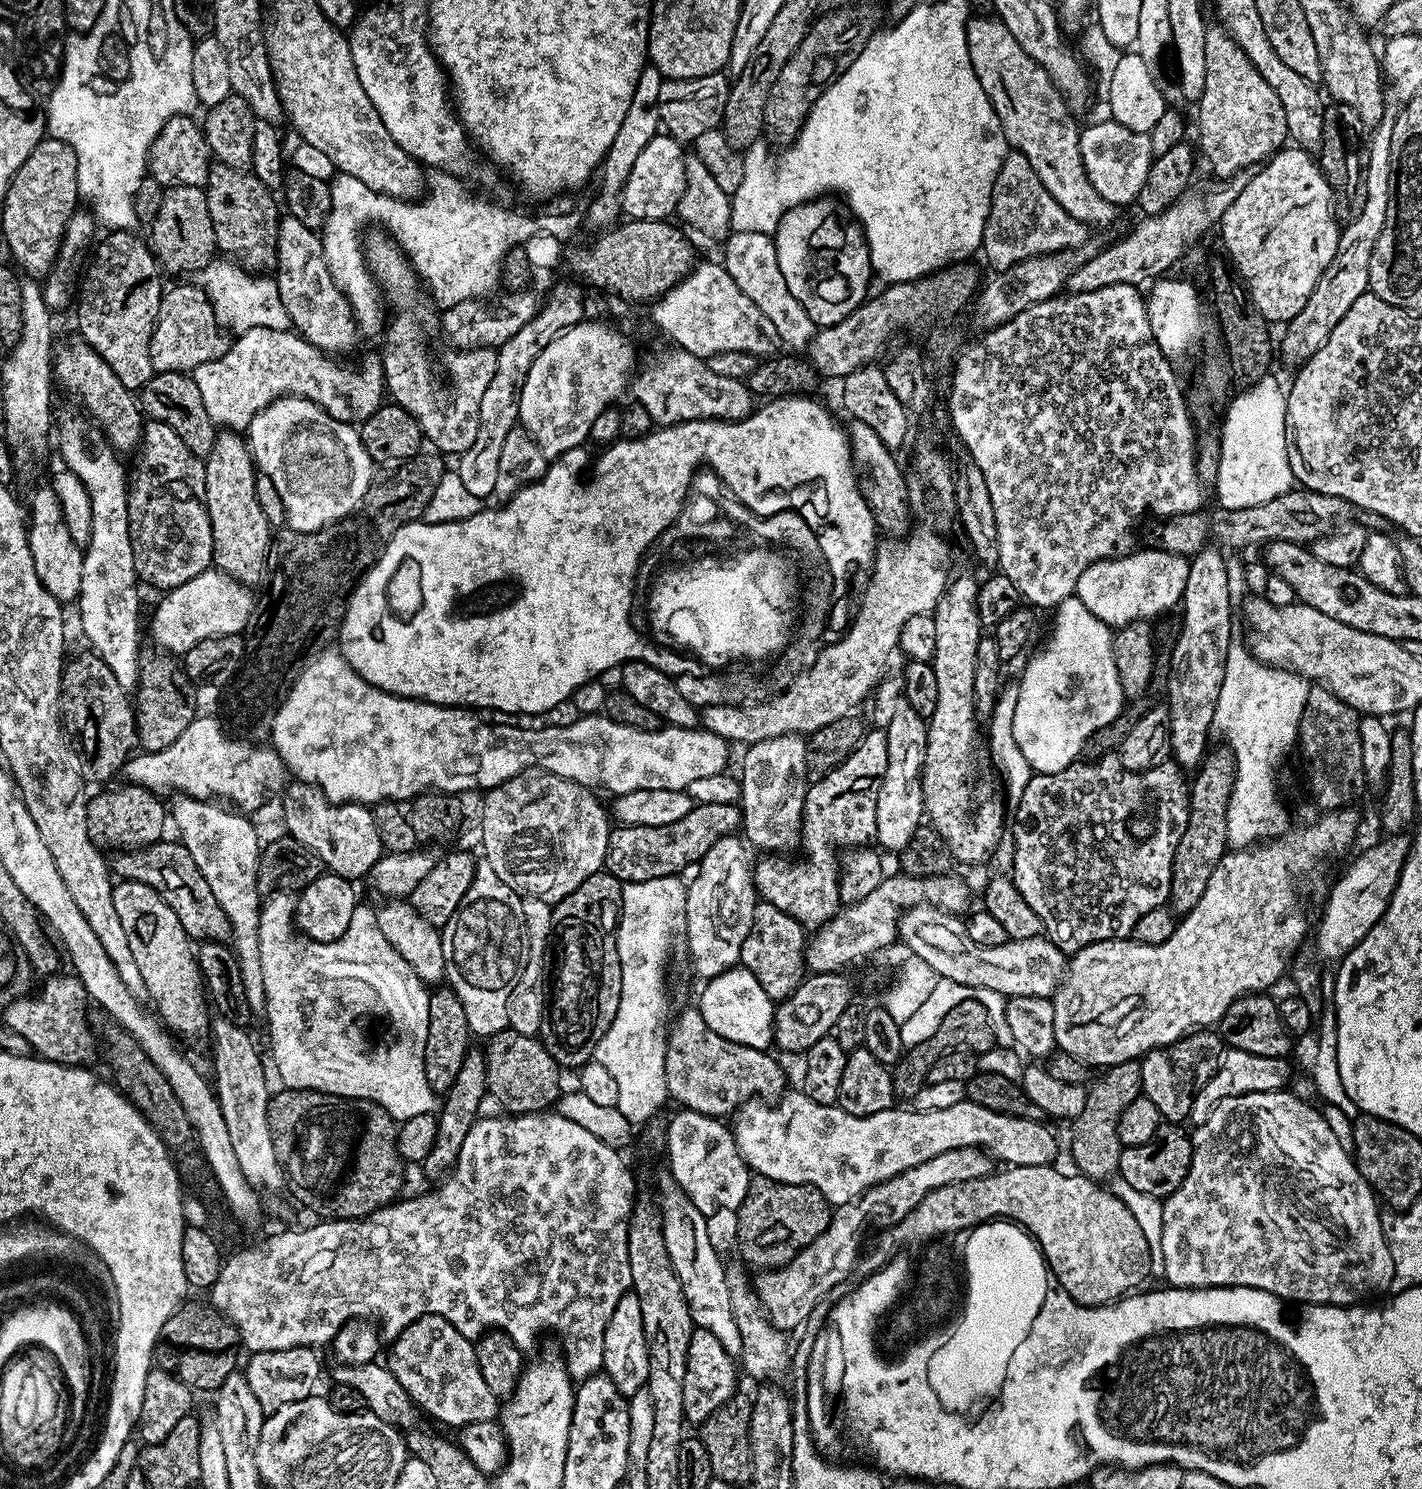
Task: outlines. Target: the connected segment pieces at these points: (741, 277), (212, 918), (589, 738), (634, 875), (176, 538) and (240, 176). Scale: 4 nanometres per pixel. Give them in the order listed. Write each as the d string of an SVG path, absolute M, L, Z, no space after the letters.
M732 232L722 247L722 263L730 278L734 278L734 282L738 282L738 290L742 290L742 294L746 294L746 298L750 298L750 302L754 302L754 306L774 322L781 345L788 350L807 349L818 325L806 314L802 302L790 294L790 286L786 286L786 278L782 278L782 270L778 266L775 239L767 232Z
M161 842L143 850L120 850L111 857L110 868L117 877L126 880L142 880L160 895L178 914L178 922L186 930L193 941L200 942L205 938L220 938L228 928L228 919L218 906L218 898L210 890L210 882L202 878L202 870L194 866L194 858L190 858L190 850L179 842L167 844Z
M324 650L319 653L315 658L309 659L308 663L304 665L304 669L302 670L302 674L300 677L292 682L291 688L288 690L288 696L283 702L280 704L280 708L276 712L276 717L274 718L274 722L272 723L272 734L270 737L270 744L271 747L276 749L276 753L280 756L281 760L284 761L285 765L290 769L291 775L292 772L294 775L297 776L300 780L305 780L308 784L317 784L320 787L320 792L325 801L330 804L334 805L342 805L342 804L351 804L353 802L357 804L363 804L365 806L375 806L379 804L381 801L393 801L393 802L403 802L402 800L411 801L413 798L429 791L435 790L437 792L442 792L445 794L461 794L460 792L468 792L471 788L481 788L481 790L487 790L490 788L496 788L500 784L505 784L507 780L510 778L514 778L520 772L527 772L532 769L540 769L546 772L552 772L556 776L561 776L562 778L566 778L567 780L573 780L575 784L582 784L585 788L591 788L593 790L601 790L600 788L605 788L606 791L612 792L611 794L615 794L616 796L621 796L622 794L630 794L634 790L688 790L691 786L691 782L697 781L698 778L706 778L707 775L718 775L723 773L725 769L728 768L728 748L730 748L729 741L723 740L721 736L718 734L714 734L713 732L708 731L707 728L703 726L697 726L694 728L674 728L671 726L662 726L656 732L639 732L638 730L634 730L630 726L622 726L621 724L615 724L613 720L609 720L607 716L603 714L599 715L581 715L580 720L574 722L573 725L570 726L556 726L554 728L548 728L544 730L522 730L518 727L514 726L506 726L506 725L483 725L482 722L478 720L476 717L475 711L466 709L466 708L447 708L446 706L442 706L441 704L427 704L425 700L407 700L404 696L395 696L394 694L390 694L389 692L383 692L380 688L374 687L370 682L366 682L362 679L358 673L344 661L344 657L340 655L339 651L336 650Z
M713 803L689 807L686 818L666 826L616 826L609 831L604 868L621 882L646 882L650 878L675 876L683 868L695 865L718 842L718 838L735 833L742 824L742 813L736 804Z
M152 419L143 425L135 453L136 469L130 472L130 546L134 546L137 577L143 583L145 580L156 588L169 590L213 567L212 523L204 501L204 460L195 456L163 420Z
M219 162L210 166L203 189L210 222L214 222L217 249L248 272L271 273L276 266L276 239L282 215L277 197L272 197L273 189L262 186L251 171Z

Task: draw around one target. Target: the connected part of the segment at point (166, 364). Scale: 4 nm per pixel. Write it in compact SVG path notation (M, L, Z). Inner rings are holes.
M180 284L169 292L167 289L160 297L160 309L150 338L150 362L156 372L190 374L198 366L214 362L226 354L229 341L224 340L225 329L216 321L204 289L192 284Z

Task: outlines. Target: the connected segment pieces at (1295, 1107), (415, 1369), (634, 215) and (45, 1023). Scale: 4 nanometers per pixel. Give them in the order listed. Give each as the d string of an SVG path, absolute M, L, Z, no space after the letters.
M1277 1090L1274 1092L1243 1092L1241 1096L1227 1096L1221 1100L1212 1113L1206 1118L1204 1124L1195 1125L1194 1131L1191 1133L1192 1138L1192 1161L1190 1162L1190 1170L1186 1174L1186 1178L1182 1182L1182 1186L1178 1191L1163 1201L1164 1204L1164 1221L1160 1224L1160 1252L1164 1255L1164 1272L1168 1275L1167 1283L1174 1288L1257 1288L1258 1290L1266 1290L1270 1294L1279 1296L1281 1300L1295 1302L1296 1304L1343 1304L1345 1306L1356 1306L1367 1296L1372 1296L1375 1292L1380 1292L1383 1288L1392 1288L1396 1278L1396 1263L1388 1249L1388 1243L1384 1237L1384 1231L1380 1225L1381 1209L1376 1208L1378 1205L1378 1197L1372 1191L1371 1184L1365 1180L1364 1175L1350 1155L1349 1149L1340 1145L1340 1140L1336 1137L1336 1132L1330 1125L1324 1121L1324 1116L1320 1112L1315 1112L1310 1105L1304 1100L1299 1100L1296 1096L1291 1096L1288 1090Z
M423 1316L414 1322L410 1322L407 1326L404 1327L402 1334L398 1334L398 1338L391 1341L389 1348L392 1348L388 1352L388 1359L386 1359L386 1365L389 1371L394 1374L394 1378L396 1378L398 1382L400 1382L401 1385L405 1388L413 1405L420 1407L421 1404L421 1406L424 1407L425 1410L428 1411L434 1419L445 1420L445 1422L448 1423L450 1427L454 1428L454 1430L460 1430L466 1424L486 1422L487 1420L495 1421L497 1419L498 1398L490 1390L490 1386L486 1386L486 1382L482 1378L482 1370L478 1370L478 1358L476 1357L475 1343L465 1338L462 1333L460 1333L460 1331L458 1331L457 1328L455 1328L454 1325L446 1318L442 1318L441 1316Z
M655 136L650 146L646 146L642 154L638 154L638 162L634 162L630 178L626 178L626 186L620 194L623 215L633 220L668 220L675 213L686 186L685 155L682 144L672 136Z
M75 975L47 977L39 987L39 992L48 992L40 1004L36 1004L36 1020L28 1020L29 1047L45 1060L66 1064L69 1067L90 1066L98 1058L96 1040L86 1022L88 992Z

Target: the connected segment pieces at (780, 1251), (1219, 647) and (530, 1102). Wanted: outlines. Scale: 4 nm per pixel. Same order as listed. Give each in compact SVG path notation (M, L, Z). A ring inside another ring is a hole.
M753 1175L748 1182L746 1198L734 1212L734 1216L736 1216L736 1244L740 1247L745 1262L758 1266L757 1269L783 1268L815 1236L828 1229L828 1224L832 1220L832 1213L833 1209L824 1199L824 1195L814 1188L802 1184L783 1184L765 1176Z
M1207 546L1191 557L1182 601L1184 621L1172 648L1166 707L1170 714L1170 752L1173 757L1176 755L1181 769L1195 769L1206 755L1204 747L1208 744L1208 732L1213 731L1222 678L1226 678L1226 658L1234 644L1232 592L1228 589L1228 564L1222 555L1219 547Z
M505 1026L487 1044L487 1091L491 1099L493 1096L494 1099L501 1100L509 1108L509 1113L540 1114L559 1098L562 1069L536 1036L518 1034L518 1030Z

